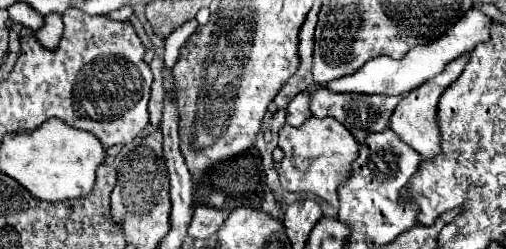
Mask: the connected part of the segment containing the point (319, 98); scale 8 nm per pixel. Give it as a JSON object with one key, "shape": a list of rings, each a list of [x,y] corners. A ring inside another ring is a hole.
{"shape":[[[315,90],[311,96],[311,112],[317,118],[331,116],[337,122],[345,124],[345,128],[351,130],[355,140],[359,144],[365,142],[365,138],[371,132],[383,132],[389,126],[389,118],[395,110],[395,106],[401,102],[403,96],[367,96],[367,94],[333,94],[329,90]]]}

